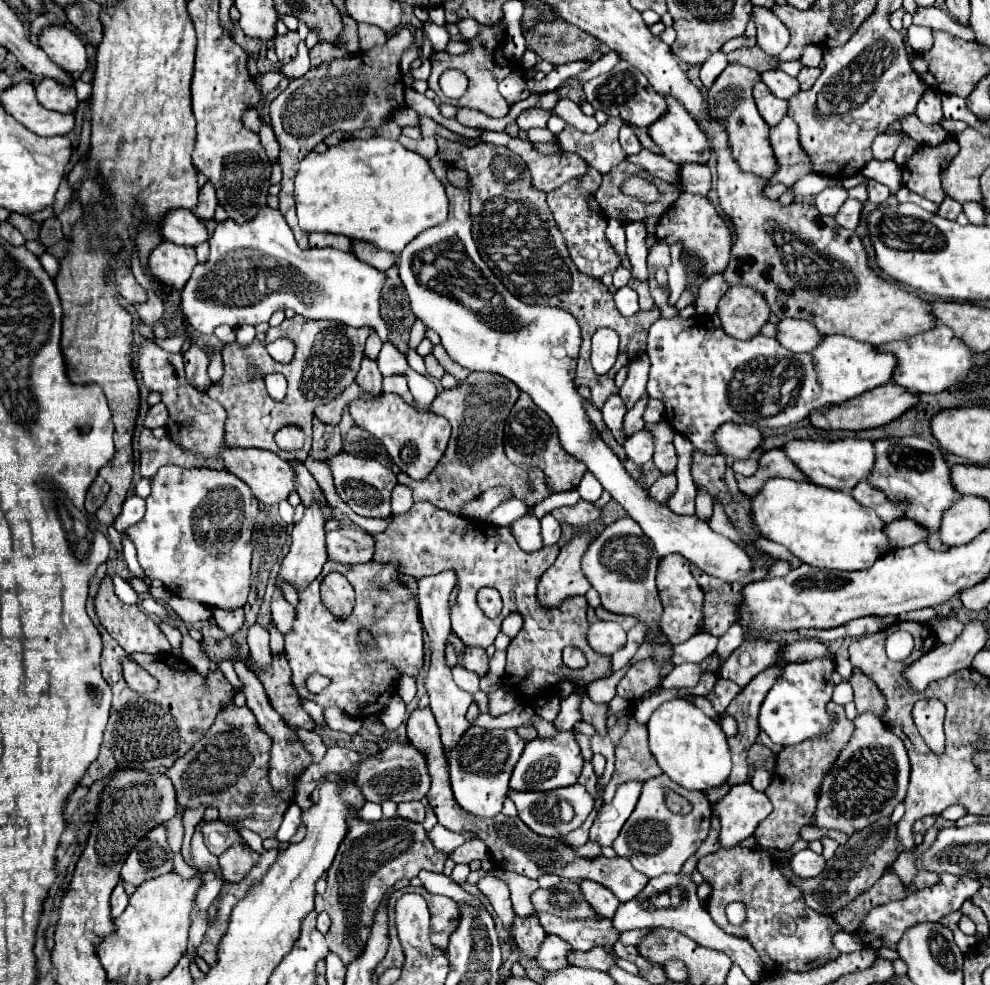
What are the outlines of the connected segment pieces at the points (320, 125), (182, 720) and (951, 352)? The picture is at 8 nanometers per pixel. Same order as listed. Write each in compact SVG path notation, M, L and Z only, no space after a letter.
M398 27L384 45L372 47L368 51L360 51L350 57L342 59L332 59L330 63L324 63L320 67L312 67L306 75L300 79L292 79L288 89L284 89L272 103L270 103L270 127L274 129L274 135L280 143L280 167L282 167L282 189L280 189L280 213L286 217L288 225L292 227L298 245L304 249L308 247L308 237L304 231L298 227L296 219L296 209L294 209L294 175L298 171L298 163L312 151L312 147L324 137L328 137L334 131L356 131L362 127L374 127L378 129L384 125L392 113L400 107L404 107L404 83L402 83L402 71L400 71L400 59L404 51L412 45L414 37L406 27Z
M100 565L90 583L90 597L86 610L104 641L102 675L114 691L114 701L112 701L110 721L104 731L104 743L100 747L100 755L88 767L86 775L80 779L80 785L92 785L94 781L108 777L116 769L172 767L172 763L176 763L176 759L180 759L180 755L184 755L188 747L196 743L196 739L202 739L204 731L208 731L208 727L214 723L216 713L224 709L228 703L232 703L232 685L226 681L226 677L220 671L208 673L206 677L208 689L204 689L204 679L196 673L196 669L190 667L186 661L172 657L170 653L160 655L160 661L148 653L130 655L134 661L140 661L140 665L160 681L160 689L156 693L146 693L146 695L134 693L122 677L122 659L126 657L126 651L112 639L112 635L108 635L108 631L104 631L94 611L94 599L98 595L100 581L104 579L104 575L106 575L106 565Z
M936 325L928 331L916 333L902 341L890 341L876 347L878 351L888 351L896 357L896 371L892 375L892 383L904 387L910 393L938 393L946 387L964 379L964 375L972 369L972 351L954 337L954 333L946 325Z

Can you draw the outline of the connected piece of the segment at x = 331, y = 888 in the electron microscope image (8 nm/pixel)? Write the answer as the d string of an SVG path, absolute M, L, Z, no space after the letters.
M392 817L392 819L380 819L380 821L360 821L360 819L348 819L348 835L342 839L336 859L332 867L326 873L326 891L324 891L324 911L330 915L330 931L326 933L326 943L332 953L336 953L344 965L352 963L356 959L366 943L368 935L372 931L372 919L376 917L378 903L382 901L382 895L386 893L388 887L392 887L400 879L412 879L418 875L420 869L426 871L436 871L442 873L444 869L446 855L434 847L434 843L428 837L428 831L422 827L422 823L412 823L402 817Z

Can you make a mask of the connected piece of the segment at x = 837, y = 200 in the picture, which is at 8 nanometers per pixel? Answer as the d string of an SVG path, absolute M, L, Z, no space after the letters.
M834 187L834 189L824 189L822 193L818 193L814 199L814 205L822 215L836 215L836 211L846 199L848 199L846 189Z

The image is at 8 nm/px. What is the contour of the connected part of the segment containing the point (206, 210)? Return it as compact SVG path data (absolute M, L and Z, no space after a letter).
M206 181L206 185L200 187L200 201L198 201L194 213L196 213L198 219L204 219L204 221L206 221L206 219L214 217L214 209L216 209L216 205L218 205L216 191L212 189L212 183Z

